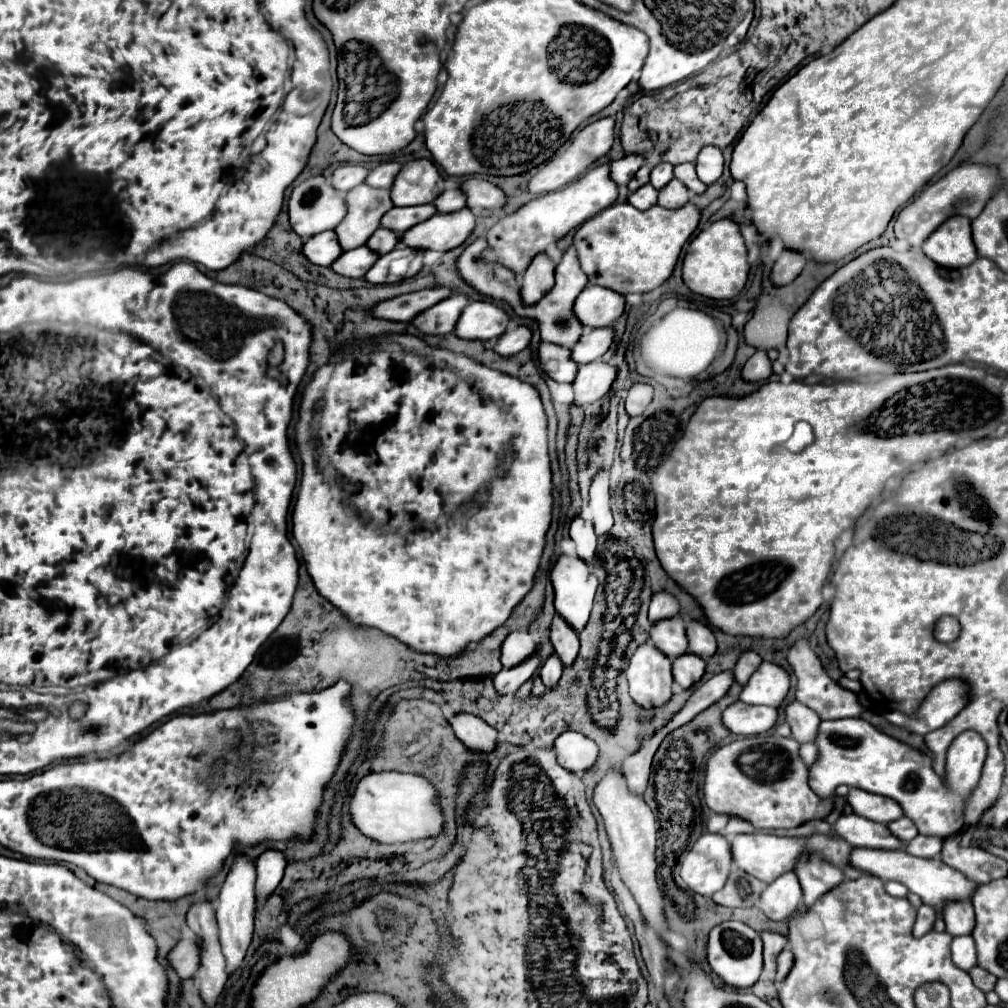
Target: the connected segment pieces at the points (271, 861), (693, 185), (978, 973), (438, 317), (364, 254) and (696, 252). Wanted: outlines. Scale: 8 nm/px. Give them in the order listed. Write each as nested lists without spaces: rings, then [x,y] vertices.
[[[266,851],[256,861],[256,901],[266,901],[278,887],[282,875],[284,875],[284,855],[280,851]]]
[[[682,163],[678,167],[674,167],[674,177],[680,179],[692,193],[704,193],[706,191],[706,183],[702,183],[696,175],[696,165],[694,163]]]
[[[974,965],[974,967],[968,971],[968,975],[972,977],[974,985],[976,985],[980,991],[984,991],[984,993],[992,991],[994,985],[996,985],[996,981],[998,981],[992,973],[986,973],[986,971],[984,971],[982,967],[978,967],[978,965]]]
[[[458,295],[458,297],[450,297],[440,301],[438,305],[426,309],[424,313],[420,313],[418,317],[414,317],[414,325],[430,335],[442,335],[442,333],[450,333],[454,331],[454,325],[458,323],[458,317],[462,313],[462,309],[470,303],[470,299],[466,295]]]
[[[356,247],[352,251],[344,251],[340,255],[340,259],[336,259],[334,265],[330,265],[330,267],[344,277],[362,279],[366,275],[366,271],[370,269],[370,265],[374,265],[376,259],[378,259],[378,253],[374,253],[372,249]]]
[[[720,219],[708,229],[700,231],[688,245],[686,257],[682,261],[682,279],[690,291],[710,297],[710,299],[732,299],[736,297],[748,281],[748,249],[740,233],[740,225],[732,219]]]

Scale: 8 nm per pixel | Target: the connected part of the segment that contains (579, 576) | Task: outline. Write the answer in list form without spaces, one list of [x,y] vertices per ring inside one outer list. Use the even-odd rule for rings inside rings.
[[[562,555],[550,571],[550,581],[556,591],[556,613],[570,627],[574,627],[576,633],[582,633],[588,623],[594,593],[598,587],[590,567],[576,557]]]

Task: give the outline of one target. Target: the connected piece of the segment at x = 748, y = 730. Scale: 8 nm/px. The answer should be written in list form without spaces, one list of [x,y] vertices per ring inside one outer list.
[[[736,701],[724,711],[724,725],[744,737],[760,735],[770,731],[778,721],[778,709],[774,707],[762,707],[762,705],[748,705],[742,701]]]

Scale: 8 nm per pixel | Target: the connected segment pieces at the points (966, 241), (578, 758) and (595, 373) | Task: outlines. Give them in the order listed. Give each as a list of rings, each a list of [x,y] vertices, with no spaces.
[[[950,217],[922,245],[922,251],[940,267],[960,269],[978,259],[970,221],[966,217]]]
[[[576,731],[562,733],[554,741],[554,747],[558,751],[558,763],[570,773],[576,773],[578,777],[594,767],[598,759],[598,745],[594,745],[594,741],[586,739],[582,733]]]
[[[592,361],[586,365],[578,367],[576,381],[572,383],[574,387],[574,403],[576,405],[590,405],[602,395],[608,393],[612,383],[618,377],[618,369],[610,363],[604,361]]]

